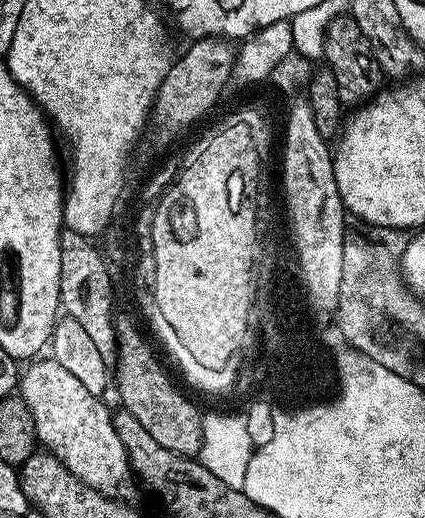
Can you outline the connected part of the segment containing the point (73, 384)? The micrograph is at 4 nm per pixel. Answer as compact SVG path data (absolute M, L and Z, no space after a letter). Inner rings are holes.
M40 356L23 367L18 396L34 420L39 445L52 454L80 482L100 494L131 499L134 471L112 423L113 411L97 395L86 392L71 372L51 356ZM45 357L45 358L44 358ZM28 366L28 367L27 367Z

